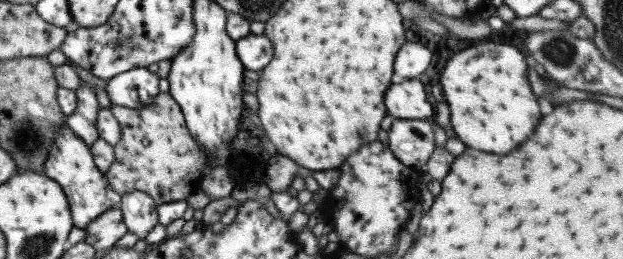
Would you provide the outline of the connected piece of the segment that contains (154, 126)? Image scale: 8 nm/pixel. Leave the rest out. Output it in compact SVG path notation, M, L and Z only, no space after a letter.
M166 92L139 109L111 104L111 115L120 127L120 140L112 145L113 161L104 173L108 186L119 196L134 190L149 195L156 206L186 199L200 189L201 170L206 163L204 151L187 129L180 107Z

